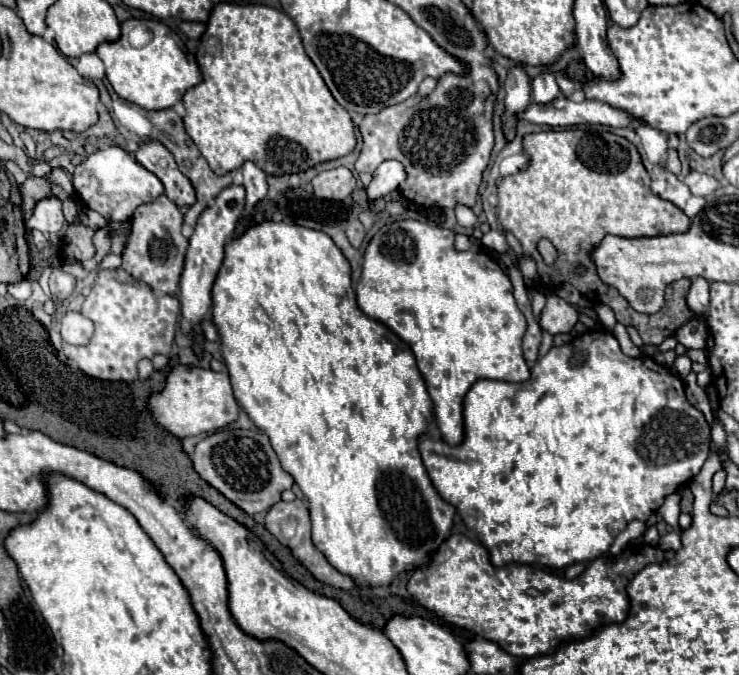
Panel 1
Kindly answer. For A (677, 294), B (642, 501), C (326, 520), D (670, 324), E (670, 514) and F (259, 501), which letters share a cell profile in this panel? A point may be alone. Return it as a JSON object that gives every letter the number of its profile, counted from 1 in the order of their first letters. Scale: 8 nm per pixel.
{"A":1,"B":2,"C":3,"D":1,"E":4,"F":5}

